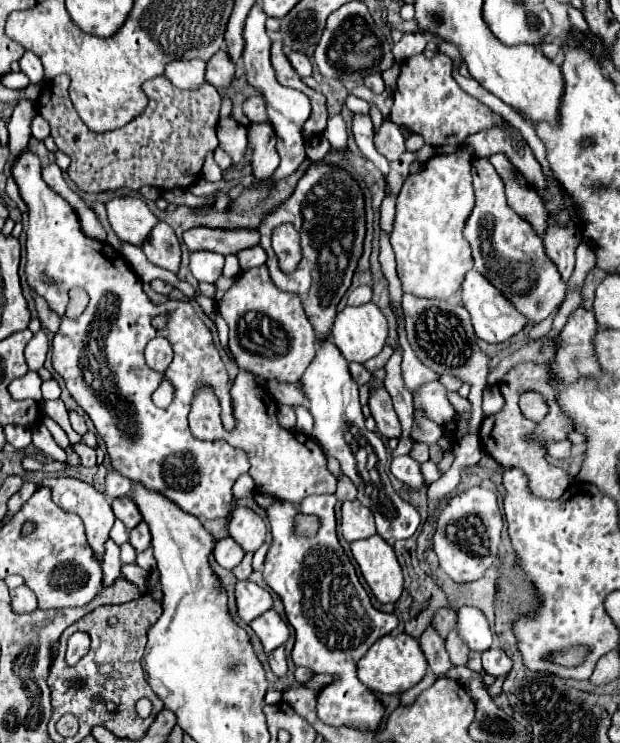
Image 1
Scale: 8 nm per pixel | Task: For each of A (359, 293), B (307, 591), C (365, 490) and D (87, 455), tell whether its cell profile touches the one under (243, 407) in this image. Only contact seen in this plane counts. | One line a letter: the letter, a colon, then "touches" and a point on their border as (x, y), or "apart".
A: apart
B: touches (303, 499)
C: touches (318, 444)
D: apart

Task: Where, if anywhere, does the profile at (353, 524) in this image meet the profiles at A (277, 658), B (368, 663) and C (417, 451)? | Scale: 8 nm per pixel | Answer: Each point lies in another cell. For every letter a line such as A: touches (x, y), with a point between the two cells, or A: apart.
A: apart
B: apart
C: apart

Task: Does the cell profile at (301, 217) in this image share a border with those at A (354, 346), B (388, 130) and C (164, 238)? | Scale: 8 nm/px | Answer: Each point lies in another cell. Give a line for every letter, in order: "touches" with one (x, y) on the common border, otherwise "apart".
A: touches (332, 323)
B: apart
C: apart

